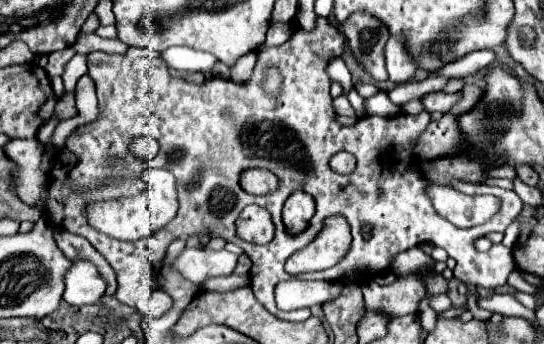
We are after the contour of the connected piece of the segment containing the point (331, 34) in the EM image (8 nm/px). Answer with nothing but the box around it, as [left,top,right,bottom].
[46,18,524,322]

